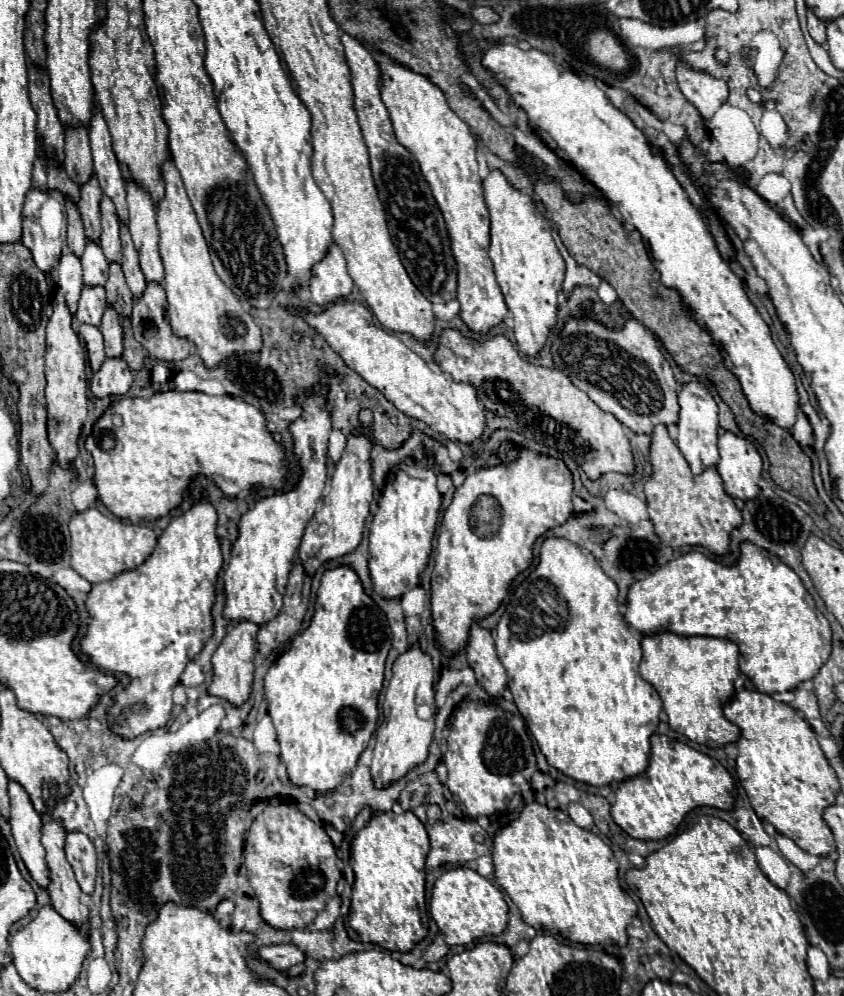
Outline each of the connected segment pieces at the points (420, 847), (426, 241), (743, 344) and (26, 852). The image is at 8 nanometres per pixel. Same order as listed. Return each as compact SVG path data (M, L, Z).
M382 812L370 818L350 848L350 866L355 874L348 914L350 938L378 944L384 950L410 952L426 936L428 928L420 912L426 912L424 868L428 850L426 828L412 812Z
M342 34L342 44L346 52L346 62L352 74L354 86L354 108L358 112L358 122L370 152L370 164L374 182L380 194L380 202L386 208L386 220L390 236L398 248L400 260L416 284L416 288L430 302L448 302L456 298L456 260L452 256L452 244L448 238L446 222L438 204L430 192L428 182L424 180L416 158L398 144L388 110L380 98L380 70L368 48L360 44L360 40L352 40L352 36Z
M504 42L486 50L482 64L506 86L528 118L546 130L558 148L584 170L586 178L618 206L622 218L642 234L654 258L652 262L662 274L662 284L676 288L698 324L708 328L722 350L726 368L740 380L752 410L782 428L792 428L798 408L792 370L778 352L768 324L748 300L742 280L722 260L700 212L692 206L670 166L650 146L642 130L612 106L594 80L576 76L540 50L520 50L514 42Z
M10 780L8 784L8 794L12 804L10 826L18 852L26 868L30 870L32 878L42 888L46 888L50 880L48 880L48 866L44 860L44 848L40 844L40 828L42 828L40 814L36 812L36 808L32 808L32 800L28 792L24 792L24 788L20 788L20 784L16 784L14 780Z

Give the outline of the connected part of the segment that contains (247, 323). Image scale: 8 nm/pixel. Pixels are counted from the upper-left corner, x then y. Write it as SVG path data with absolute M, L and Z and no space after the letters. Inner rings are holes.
M172 158L162 162L160 174L164 178L166 194L160 198L156 208L156 222L160 230L158 246L166 272L164 288L168 296L168 318L174 334L192 340L208 368L214 368L230 354L258 352L262 346L260 328L254 318L244 312L236 294L220 280L220 276L216 276L208 244Z

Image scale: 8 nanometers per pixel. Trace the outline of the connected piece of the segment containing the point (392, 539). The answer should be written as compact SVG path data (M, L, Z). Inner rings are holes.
M426 456L414 464L402 462L394 482L378 500L378 512L370 524L370 576L374 588L384 598L400 598L418 584L420 572L428 564L432 552L432 538L438 524L442 496L436 488L434 456Z

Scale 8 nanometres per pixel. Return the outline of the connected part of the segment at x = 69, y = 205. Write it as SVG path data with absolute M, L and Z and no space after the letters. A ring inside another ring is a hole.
M66 196L66 214L68 214L68 248L76 256L80 256L84 252L84 246L86 246L86 232L84 232L80 212L68 196Z

